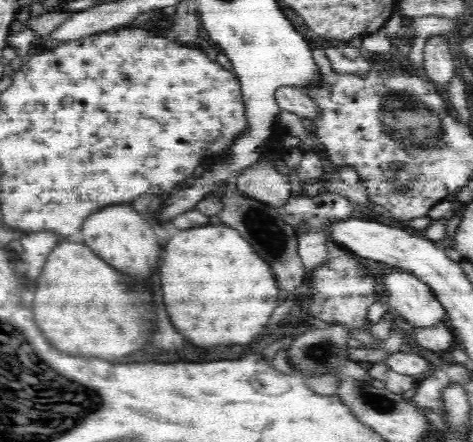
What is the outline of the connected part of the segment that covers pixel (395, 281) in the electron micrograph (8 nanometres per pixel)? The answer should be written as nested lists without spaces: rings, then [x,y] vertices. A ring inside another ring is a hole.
[[[392,270],[383,276],[386,301],[390,310],[413,327],[426,328],[446,321],[445,306],[438,301],[430,287],[415,274]]]

